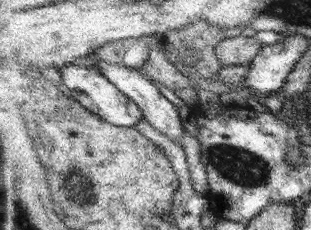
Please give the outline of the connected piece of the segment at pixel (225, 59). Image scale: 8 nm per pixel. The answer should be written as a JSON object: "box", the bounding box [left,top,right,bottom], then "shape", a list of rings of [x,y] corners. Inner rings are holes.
{"box":[216,35,262,66],"shape":[[[243,35],[227,38],[216,45],[216,54],[222,66],[250,66],[261,53],[262,44],[255,37]]]}

